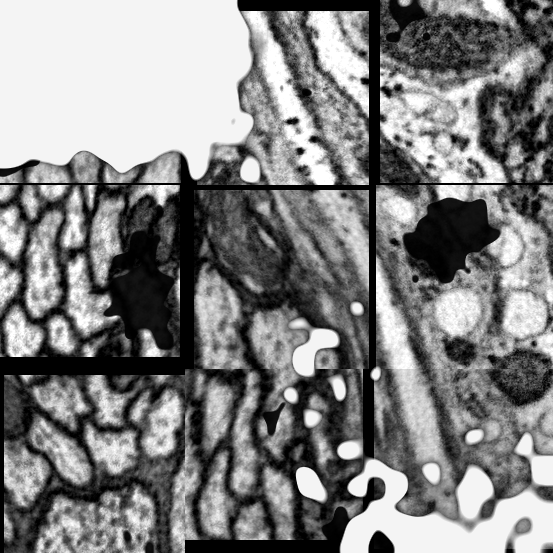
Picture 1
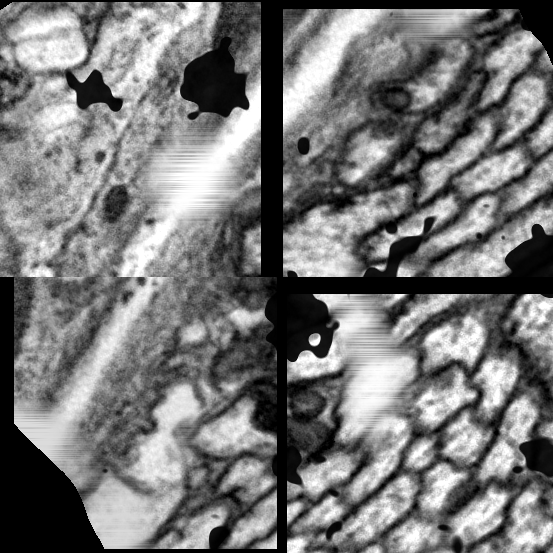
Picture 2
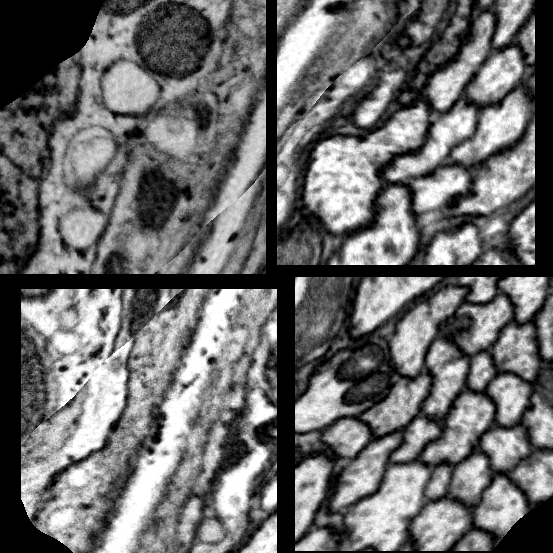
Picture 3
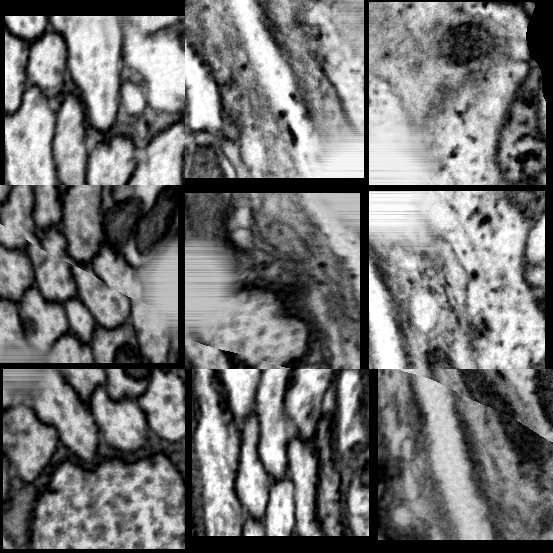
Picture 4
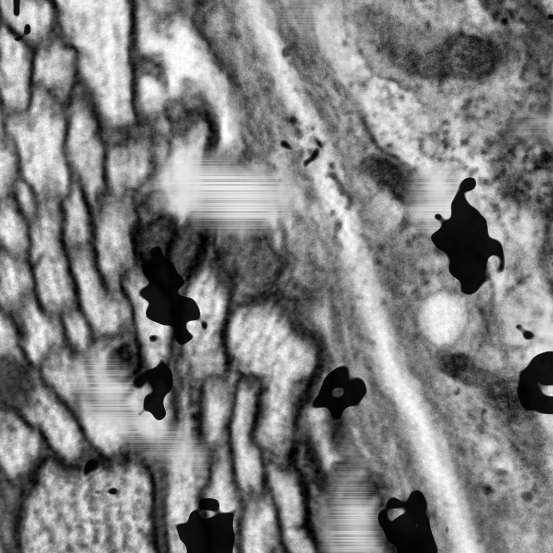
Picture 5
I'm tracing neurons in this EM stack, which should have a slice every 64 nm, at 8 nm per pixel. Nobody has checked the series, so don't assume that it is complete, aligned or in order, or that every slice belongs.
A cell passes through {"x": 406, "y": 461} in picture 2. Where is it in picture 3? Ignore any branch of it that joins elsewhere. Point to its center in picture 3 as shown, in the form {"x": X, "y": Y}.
{"x": 482, "y": 369}

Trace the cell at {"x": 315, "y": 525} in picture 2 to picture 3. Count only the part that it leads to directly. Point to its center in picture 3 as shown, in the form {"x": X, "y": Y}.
{"x": 417, "y": 433}

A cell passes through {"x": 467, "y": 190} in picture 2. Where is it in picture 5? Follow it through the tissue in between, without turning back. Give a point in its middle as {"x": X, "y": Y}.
{"x": 260, "y": 537}

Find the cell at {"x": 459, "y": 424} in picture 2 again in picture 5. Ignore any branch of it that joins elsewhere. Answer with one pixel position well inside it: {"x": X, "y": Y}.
{"x": 68, "y": 374}

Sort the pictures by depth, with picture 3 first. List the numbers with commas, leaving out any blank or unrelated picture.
3, 1, 5, 4, 2

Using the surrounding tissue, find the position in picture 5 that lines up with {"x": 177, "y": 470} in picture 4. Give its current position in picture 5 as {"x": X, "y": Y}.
{"x": 146, "y": 465}

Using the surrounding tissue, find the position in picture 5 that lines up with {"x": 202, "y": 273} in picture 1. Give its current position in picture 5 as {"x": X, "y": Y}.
{"x": 199, "y": 283}

